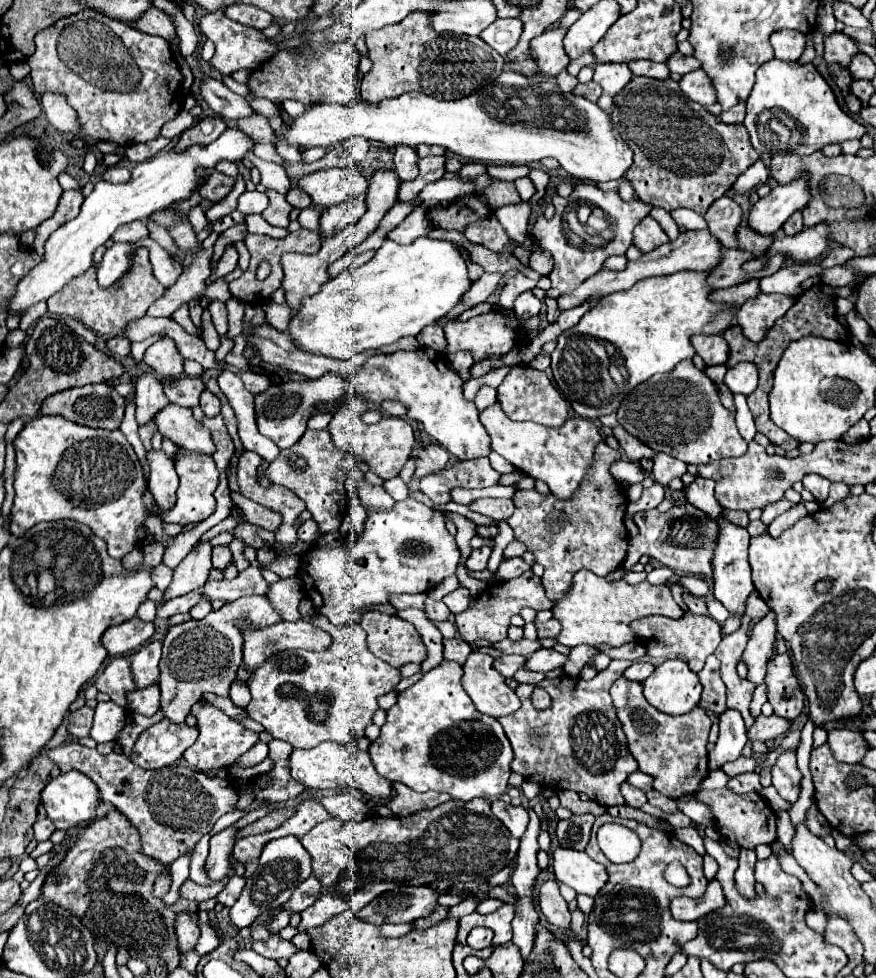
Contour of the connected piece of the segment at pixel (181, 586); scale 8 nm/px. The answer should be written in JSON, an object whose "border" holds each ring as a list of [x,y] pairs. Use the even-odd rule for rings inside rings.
{"border":[[[210,542],[196,544],[192,548],[192,552],[176,566],[172,584],[164,590],[164,596],[158,602],[158,606],[164,604],[164,602],[168,602],[170,598],[184,596],[190,590],[202,588],[202,584],[206,584],[206,580],[208,580],[210,568],[212,568],[210,558],[212,558],[212,546],[210,546]]]}

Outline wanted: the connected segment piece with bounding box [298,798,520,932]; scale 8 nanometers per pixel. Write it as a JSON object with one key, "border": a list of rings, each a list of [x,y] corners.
{"border":[[[448,800],[436,808],[410,816],[372,816],[362,822],[326,820],[312,828],[302,840],[312,856],[312,874],[322,884],[320,898],[302,912],[298,932],[322,926],[344,910],[362,910],[378,894],[398,884],[430,884],[434,880],[472,882],[488,878],[510,866],[518,852],[518,838],[490,812],[490,800]]]}

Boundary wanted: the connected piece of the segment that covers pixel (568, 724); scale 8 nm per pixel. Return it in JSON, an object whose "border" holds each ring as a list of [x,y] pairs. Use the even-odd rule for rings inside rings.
{"border":[[[612,660],[610,666],[598,672],[590,682],[580,678],[572,680],[568,676],[554,680],[544,678],[536,686],[544,688],[552,696],[552,708],[548,710],[536,710],[530,704],[530,690],[536,686],[520,684],[516,694],[522,708],[510,716],[498,718],[514,750],[512,772],[522,774],[528,782],[536,782],[552,790],[574,790],[578,794],[586,794],[602,806],[624,804],[620,784],[638,770],[638,762],[628,750],[628,740],[622,732],[622,724],[616,716],[609,691],[630,664],[630,660]],[[530,730],[544,734],[538,750],[530,750]]]}

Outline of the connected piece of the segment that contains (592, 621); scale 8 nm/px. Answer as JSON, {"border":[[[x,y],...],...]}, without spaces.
{"border":[[[582,569],[574,575],[569,594],[554,604],[552,612],[553,617],[562,624],[558,642],[570,648],[578,644],[596,646],[600,642],[606,642],[610,646],[622,646],[626,642],[636,640],[636,636],[632,636],[630,630],[632,620],[650,614],[662,614],[668,618],[680,618],[684,614],[684,610],[674,602],[666,586],[652,586],[648,582],[630,586],[624,580],[610,582],[587,569]]]}

